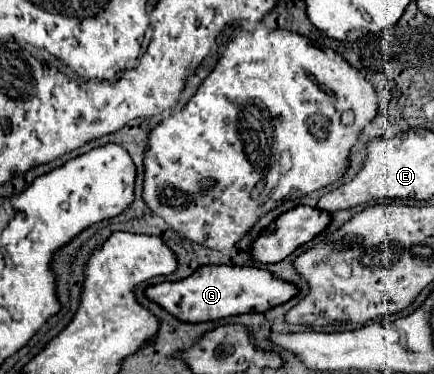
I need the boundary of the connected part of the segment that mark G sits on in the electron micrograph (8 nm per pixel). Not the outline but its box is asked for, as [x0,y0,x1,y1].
[148,265,298,323]

